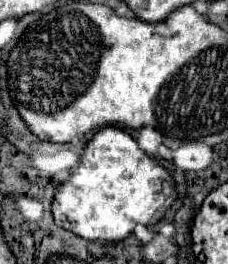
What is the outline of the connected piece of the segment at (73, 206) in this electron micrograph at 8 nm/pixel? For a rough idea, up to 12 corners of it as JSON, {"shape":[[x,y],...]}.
{"shape":[[105,127],[55,189],[53,221],[91,241],[155,225],[177,195]]}

